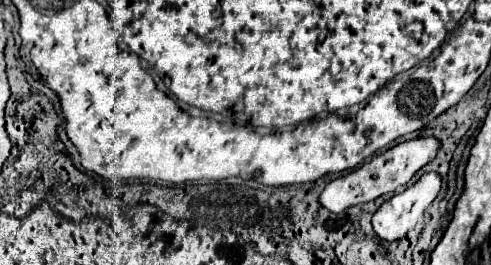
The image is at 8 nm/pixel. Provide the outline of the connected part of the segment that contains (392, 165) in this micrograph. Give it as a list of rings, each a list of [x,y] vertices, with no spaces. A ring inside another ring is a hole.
[[[416,137],[410,141],[402,141],[392,149],[376,155],[370,163],[364,163],[362,167],[332,179],[322,191],[320,203],[332,213],[340,213],[352,205],[372,201],[386,193],[394,193],[398,187],[404,187],[414,177],[416,171],[420,171],[426,163],[430,163],[438,155],[438,149],[440,149],[440,141],[436,137]]]

